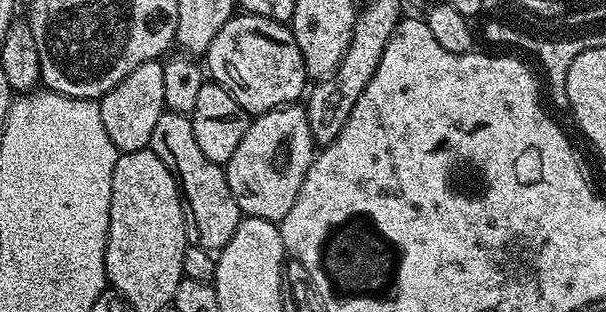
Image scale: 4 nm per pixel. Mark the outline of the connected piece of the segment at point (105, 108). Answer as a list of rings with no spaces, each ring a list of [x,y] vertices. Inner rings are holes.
[[[161,60],[143,62],[143,66],[135,66],[135,70],[127,74],[127,78],[123,78],[100,97],[99,119],[103,122],[103,130],[107,130],[107,138],[111,138],[118,153],[134,152],[149,147],[155,122],[159,122],[159,118],[167,110],[163,98],[164,69],[165,65]]]

